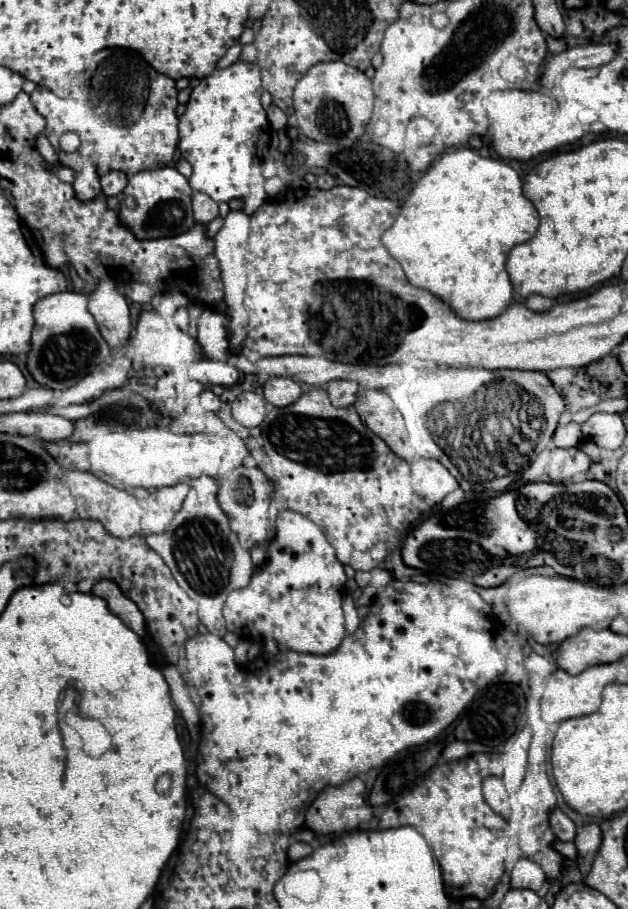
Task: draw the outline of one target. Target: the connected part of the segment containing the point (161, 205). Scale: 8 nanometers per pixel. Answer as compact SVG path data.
M154 168L154 170L140 170L128 178L124 194L136 198L136 208L128 210L124 204L118 206L116 216L118 224L124 226L134 238L138 240L160 240L160 238L174 238L180 236L196 224L192 220L192 206L190 206L190 186L182 174L174 168Z

